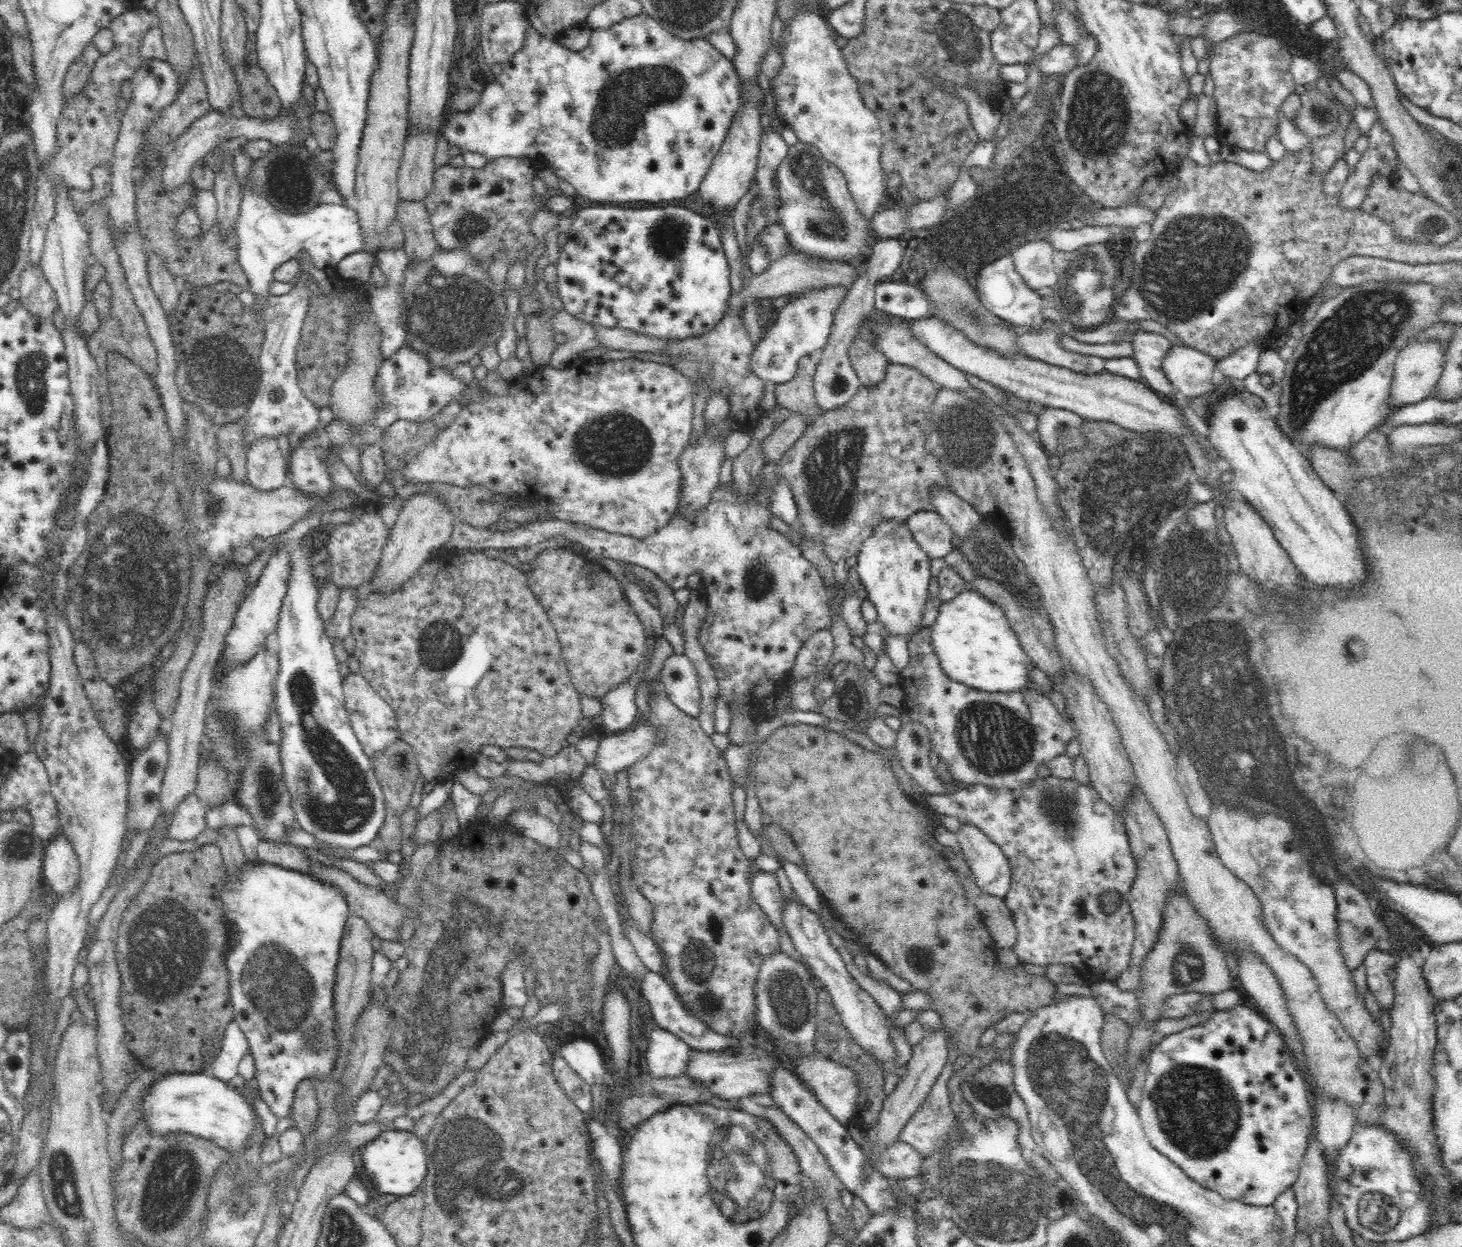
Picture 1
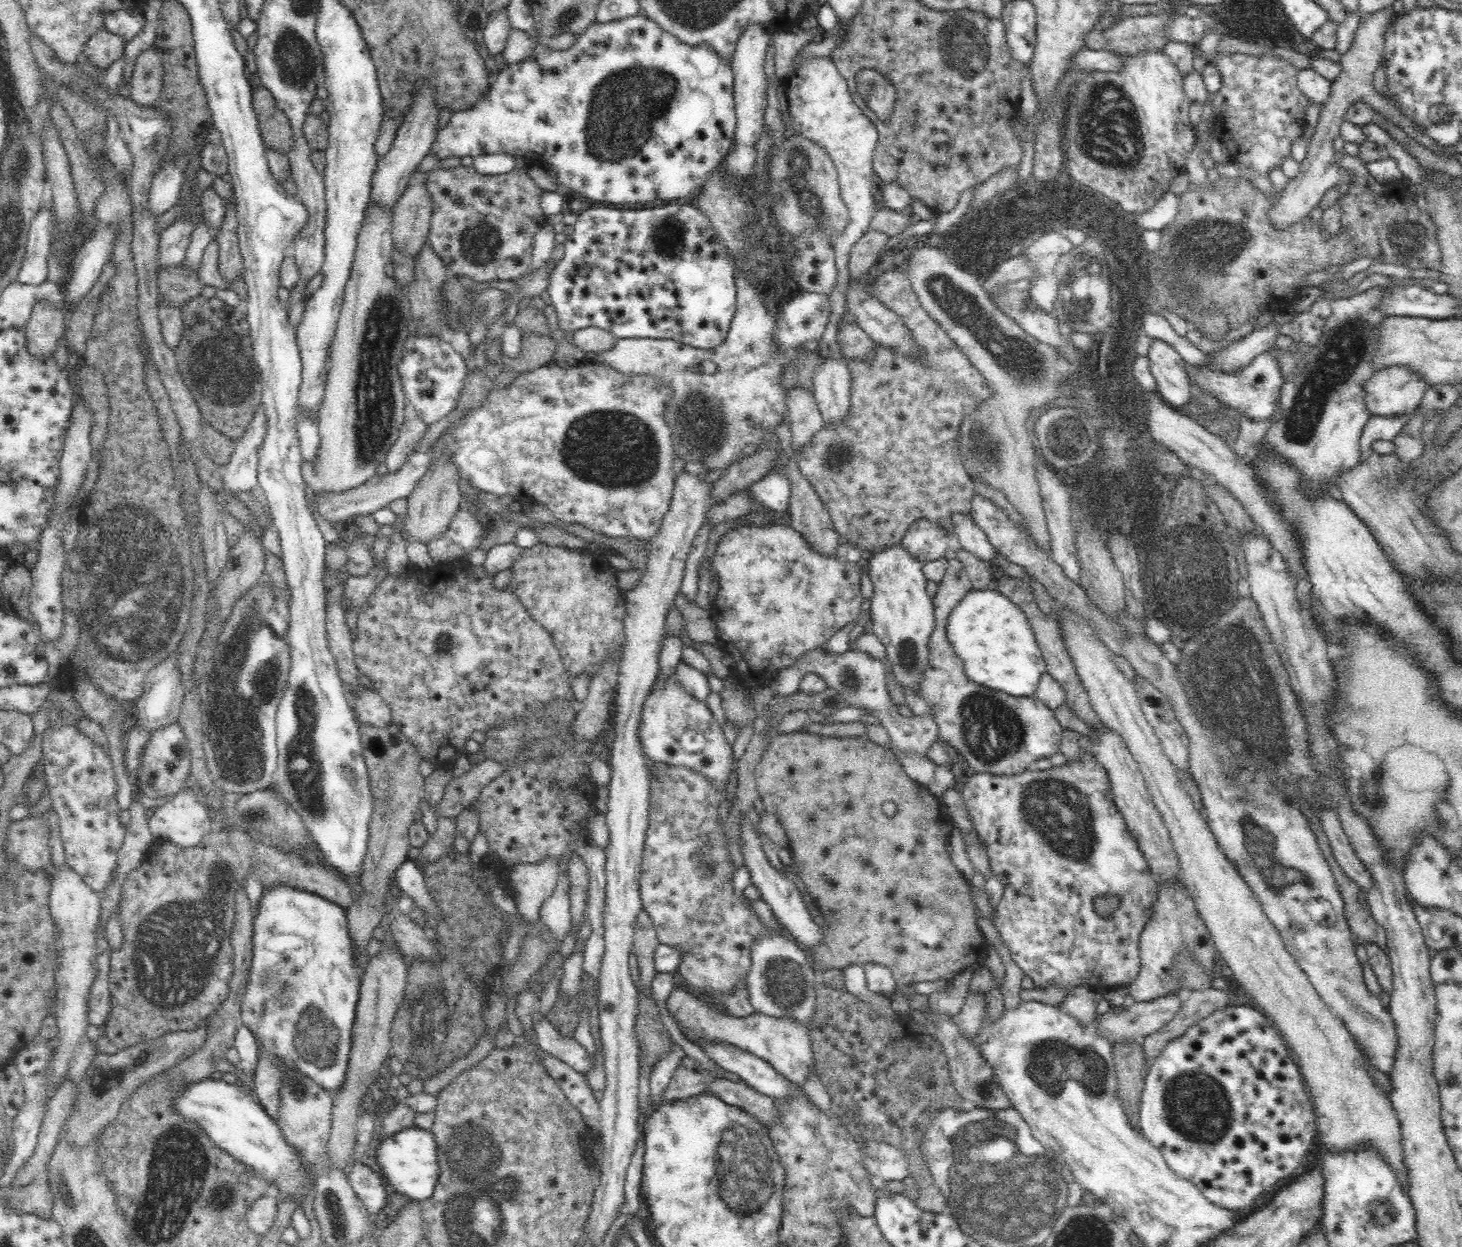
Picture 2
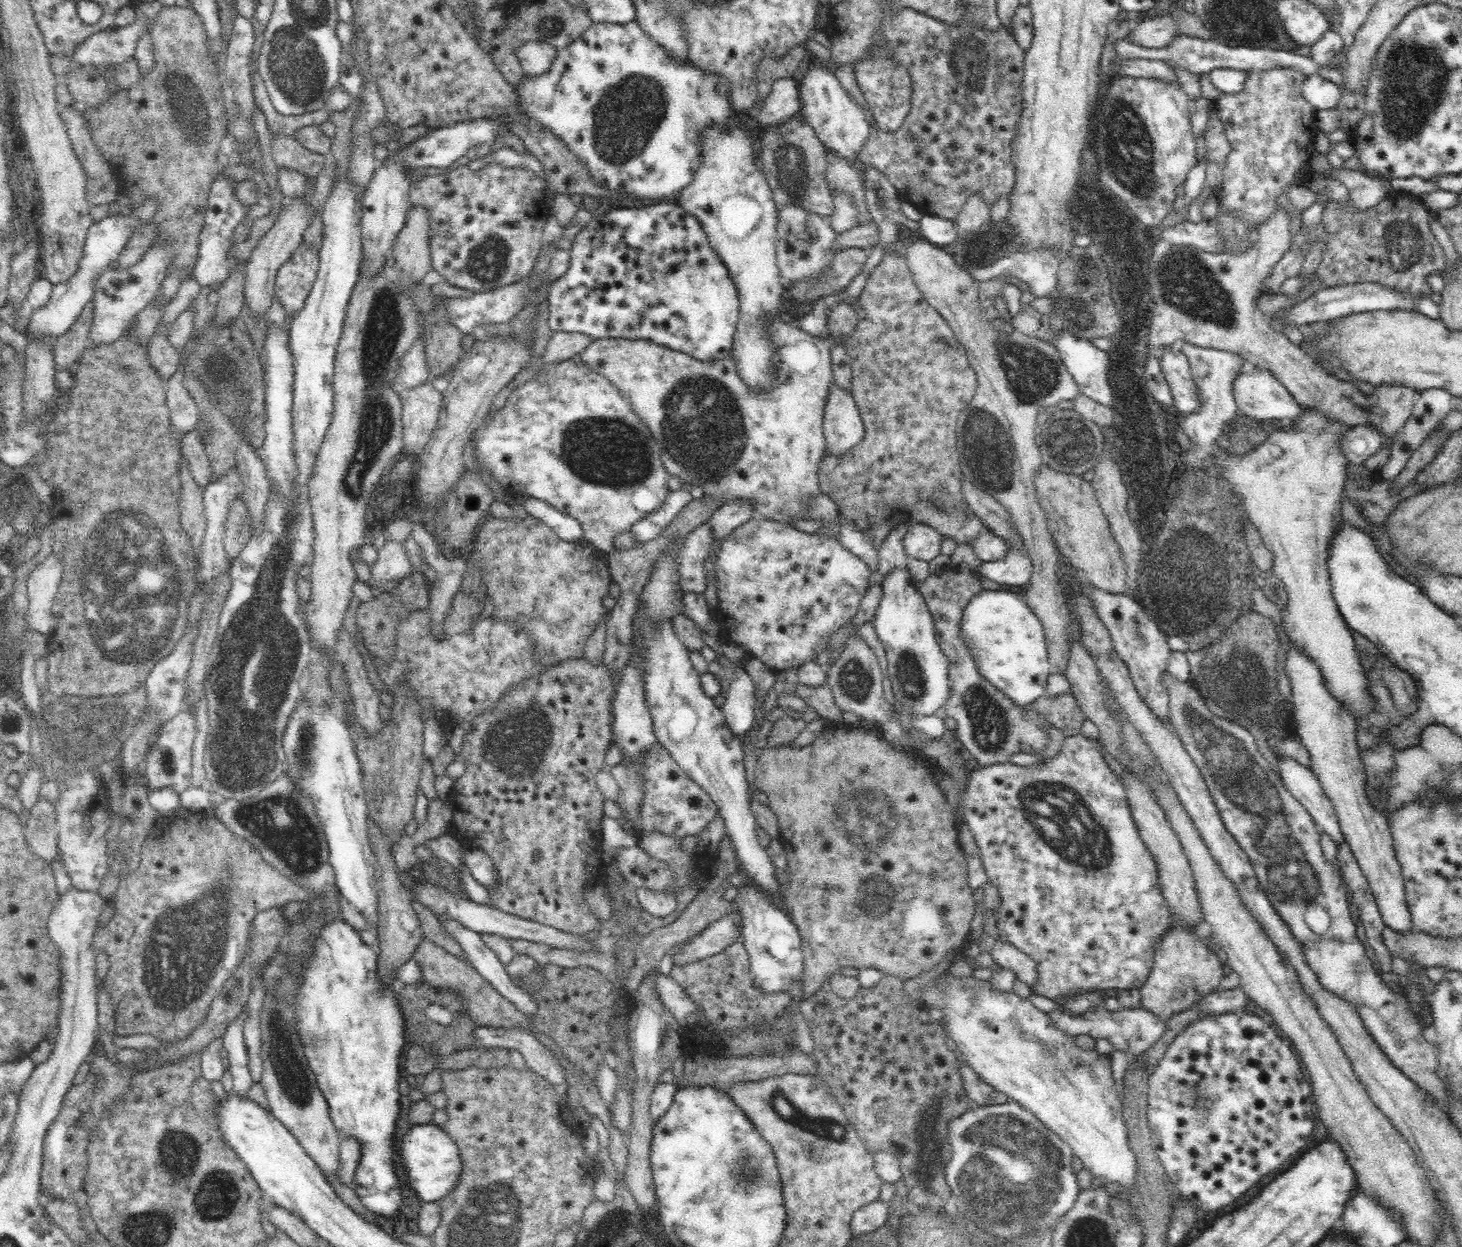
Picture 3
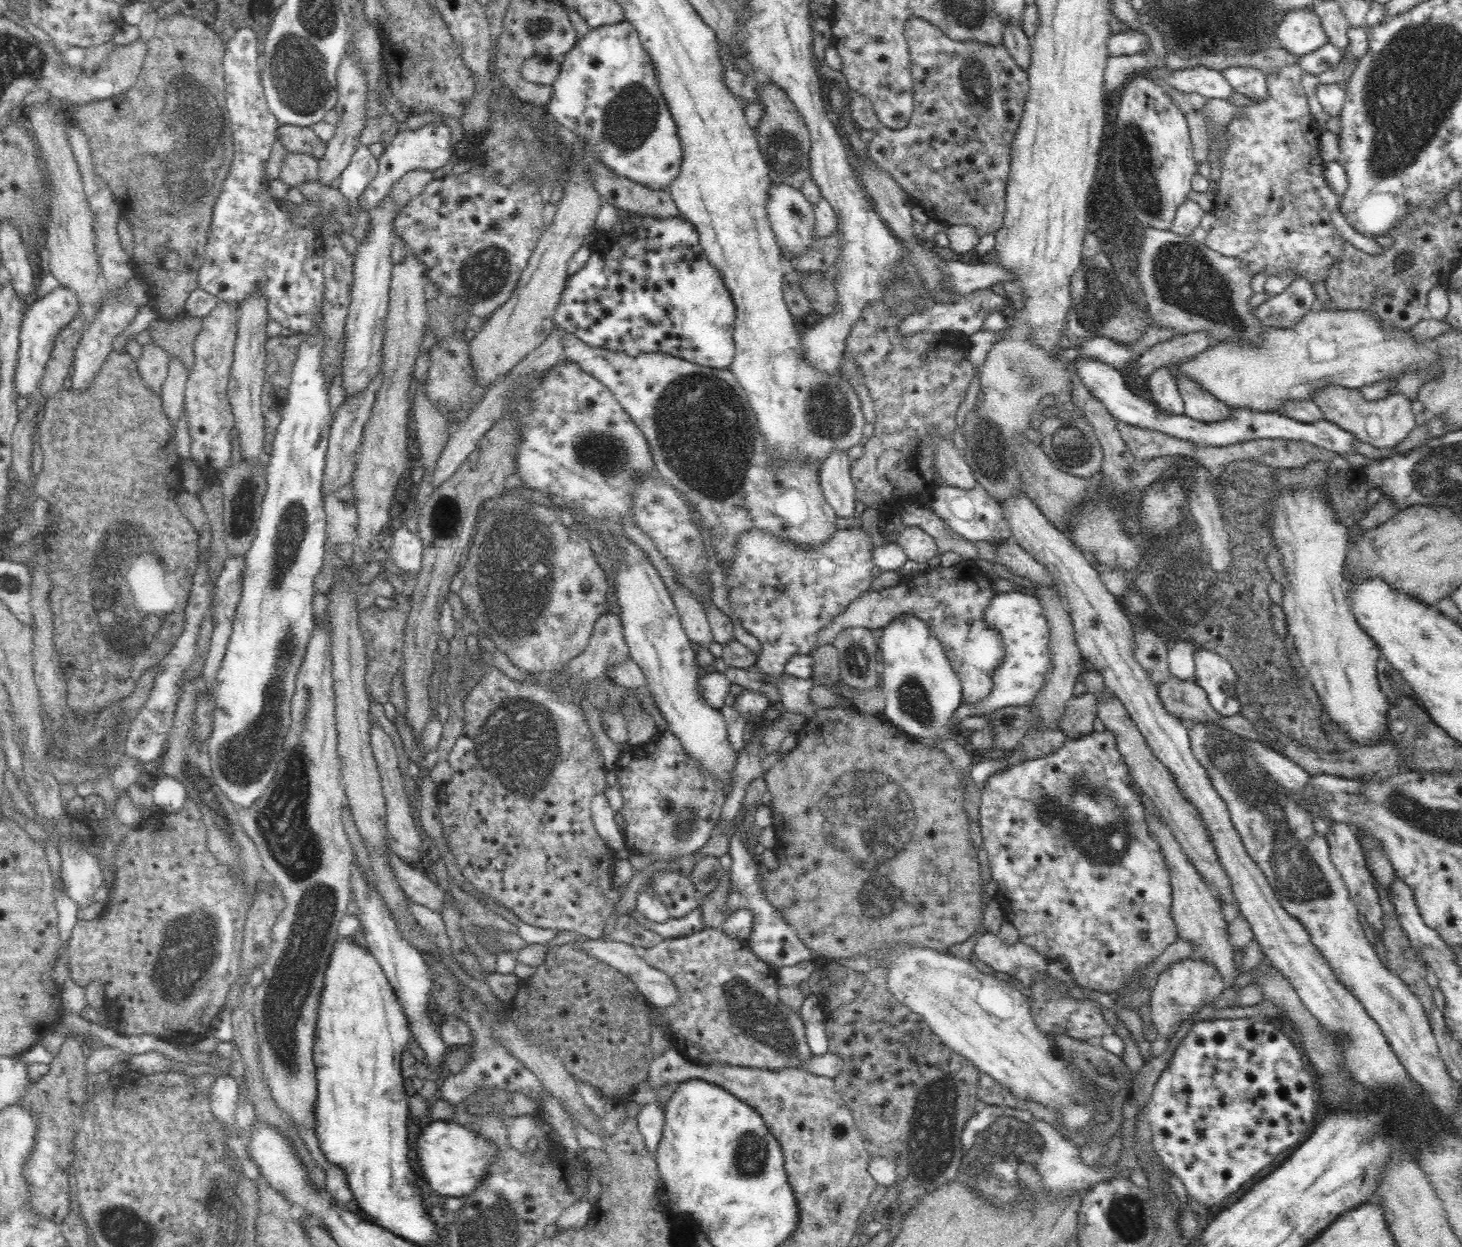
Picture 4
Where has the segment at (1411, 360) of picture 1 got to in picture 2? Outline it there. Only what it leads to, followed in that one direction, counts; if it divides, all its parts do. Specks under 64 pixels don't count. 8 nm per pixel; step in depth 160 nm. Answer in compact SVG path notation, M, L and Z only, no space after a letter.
M1394 365L1376 370L1363 388L1366 409L1372 415L1408 415L1422 402L1428 385L1422 375L1406 366Z

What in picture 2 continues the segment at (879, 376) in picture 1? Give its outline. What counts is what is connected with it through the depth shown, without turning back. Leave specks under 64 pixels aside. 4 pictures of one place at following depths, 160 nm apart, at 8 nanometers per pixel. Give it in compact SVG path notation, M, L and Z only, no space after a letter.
M856 323L845 325L838 330L837 340L846 359L859 358L870 362L874 358L876 343Z

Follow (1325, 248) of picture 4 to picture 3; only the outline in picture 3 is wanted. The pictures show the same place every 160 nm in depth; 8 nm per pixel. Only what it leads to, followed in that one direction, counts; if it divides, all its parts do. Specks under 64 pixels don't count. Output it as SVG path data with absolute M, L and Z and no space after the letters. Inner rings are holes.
M1274 67L1266 70L1249 70L1246 71L1246 80L1243 82L1243 87L1241 91L1237 93L1224 93L1214 100L1215 108L1217 108L1218 116L1222 121L1224 132L1228 137L1228 142L1231 146L1230 154L1227 156L1224 168L1221 189L1216 193L1219 200L1218 212L1220 213L1231 213L1236 211L1240 213L1240 217L1246 219L1246 223L1250 225L1252 232L1256 232L1257 228L1280 206L1276 203L1278 200L1278 195L1285 194L1287 188L1293 183L1306 184L1311 175L1311 166L1309 163L1309 158L1312 153L1316 151L1313 142L1314 137L1317 133L1317 120L1316 120L1316 109L1302 96L1302 83L1305 81L1306 75L1302 74L1300 71L1294 70L1290 67ZM1202 219L1198 223L1189 220L1163 228L1161 238L1170 245L1194 246L1208 253L1224 253L1226 243L1221 240L1215 222Z

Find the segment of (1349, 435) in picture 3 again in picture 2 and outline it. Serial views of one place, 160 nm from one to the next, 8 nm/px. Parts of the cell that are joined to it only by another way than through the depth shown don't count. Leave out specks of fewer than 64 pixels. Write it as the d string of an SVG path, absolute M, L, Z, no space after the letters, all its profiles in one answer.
M1371 415L1360 434L1360 463L1371 453L1372 443L1376 440L1392 442L1400 428L1410 420L1410 415L1382 416Z

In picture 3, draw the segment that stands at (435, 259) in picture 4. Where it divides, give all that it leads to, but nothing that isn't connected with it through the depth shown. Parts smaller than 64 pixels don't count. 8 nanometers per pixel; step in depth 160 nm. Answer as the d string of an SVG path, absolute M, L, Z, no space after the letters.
M498 163L472 171L467 165L447 169L436 176L416 175L408 199L411 207L422 205L430 211L430 243L433 271L449 284L462 288L468 295L492 292L496 288L525 280L533 272L542 252L542 231L549 217L544 181L524 167L506 168Z

